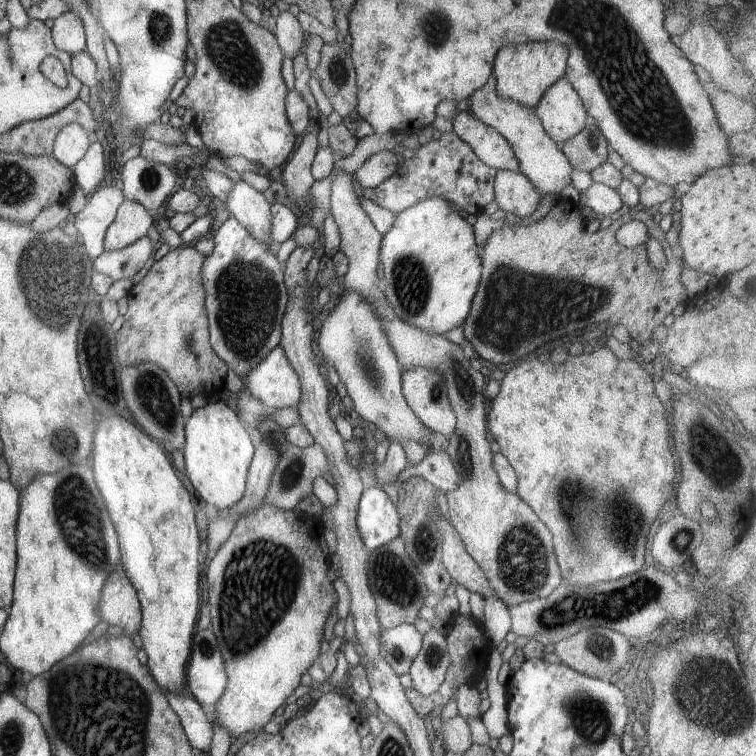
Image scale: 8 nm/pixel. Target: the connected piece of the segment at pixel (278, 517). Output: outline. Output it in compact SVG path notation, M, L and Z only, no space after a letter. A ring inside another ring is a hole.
M263 504L257 509L250 510L235 523L231 530L231 534L227 541L217 549L217 554L211 558L209 568L205 570L205 586L207 586L207 604L211 610L211 632L217 638L217 646L221 648L221 658L223 658L223 668L225 668L225 690L219 696L217 702L213 702L213 724L216 721L222 729L225 729L231 742L235 741L239 736L246 732L259 732L261 728L270 720L273 713L279 706L285 703L286 698L293 693L295 688L300 685L300 678L309 666L314 663L315 658L319 655L319 646L321 635L323 635L323 625L327 620L327 615L333 604L335 604L335 594L333 594L332 582L327 580L327 570L330 569L327 554L323 554L323 550L319 548L319 544L315 542L315 538L307 535L303 528L303 516L297 508L289 510L279 510L273 504Z

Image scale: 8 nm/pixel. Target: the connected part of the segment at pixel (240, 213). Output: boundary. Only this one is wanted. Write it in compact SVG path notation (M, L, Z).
M237 180L233 182L233 188L229 190L223 203L229 215L232 215L248 234L258 242L274 248L269 240L270 205L267 204L261 192L257 192L243 180Z

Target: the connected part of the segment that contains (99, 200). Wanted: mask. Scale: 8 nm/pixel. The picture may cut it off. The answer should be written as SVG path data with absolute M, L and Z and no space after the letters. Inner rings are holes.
M112 182L102 183L88 196L85 206L74 215L72 231L92 260L104 252L105 230L113 223L123 200L121 190L115 188Z

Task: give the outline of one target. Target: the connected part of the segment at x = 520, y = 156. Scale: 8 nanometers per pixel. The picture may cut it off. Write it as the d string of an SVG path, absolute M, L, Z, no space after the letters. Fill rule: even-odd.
M493 72L489 74L487 82L477 90L473 90L468 97L469 106L467 112L477 118L477 121L489 128L493 128L500 136L505 138L509 144L517 162L519 162L519 171L535 186L535 190L541 194L558 194L563 186L570 184L572 167L563 156L563 152L557 148L557 145L545 132L539 122L539 118L534 114L533 109L497 96L495 89L495 78Z

